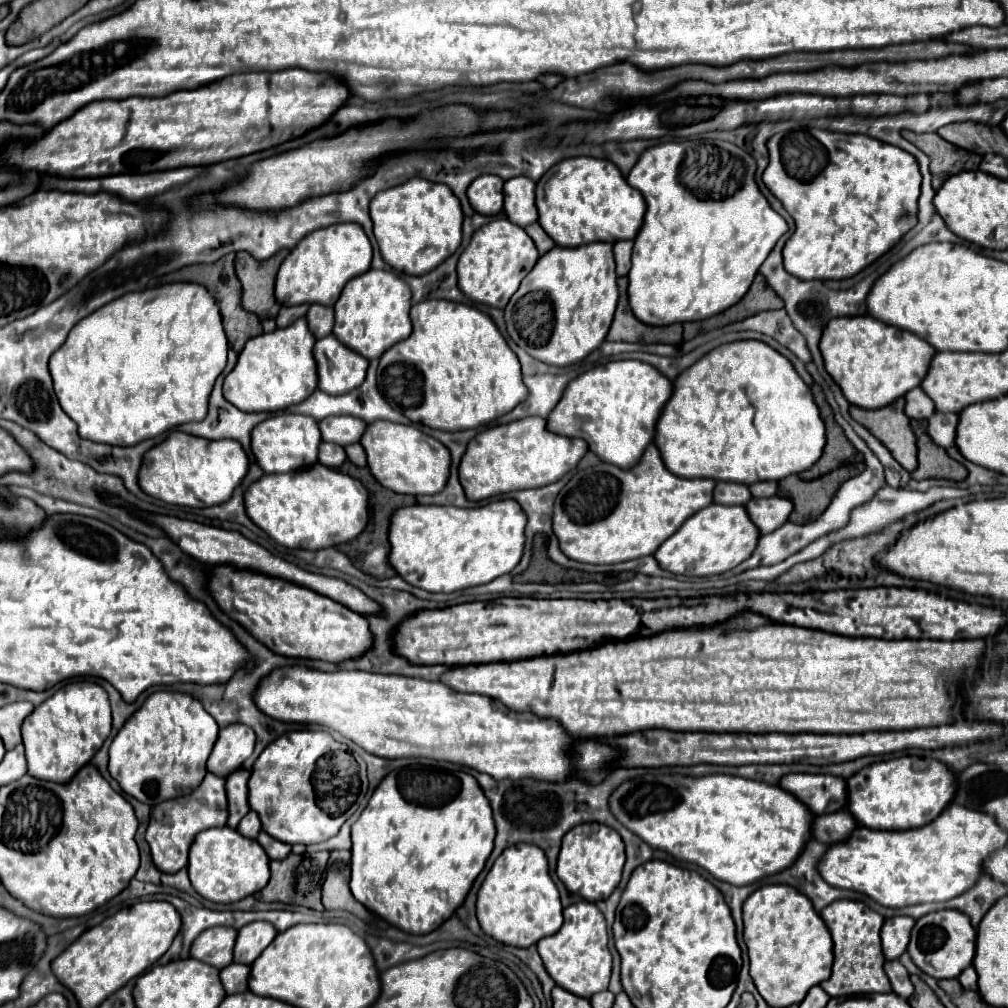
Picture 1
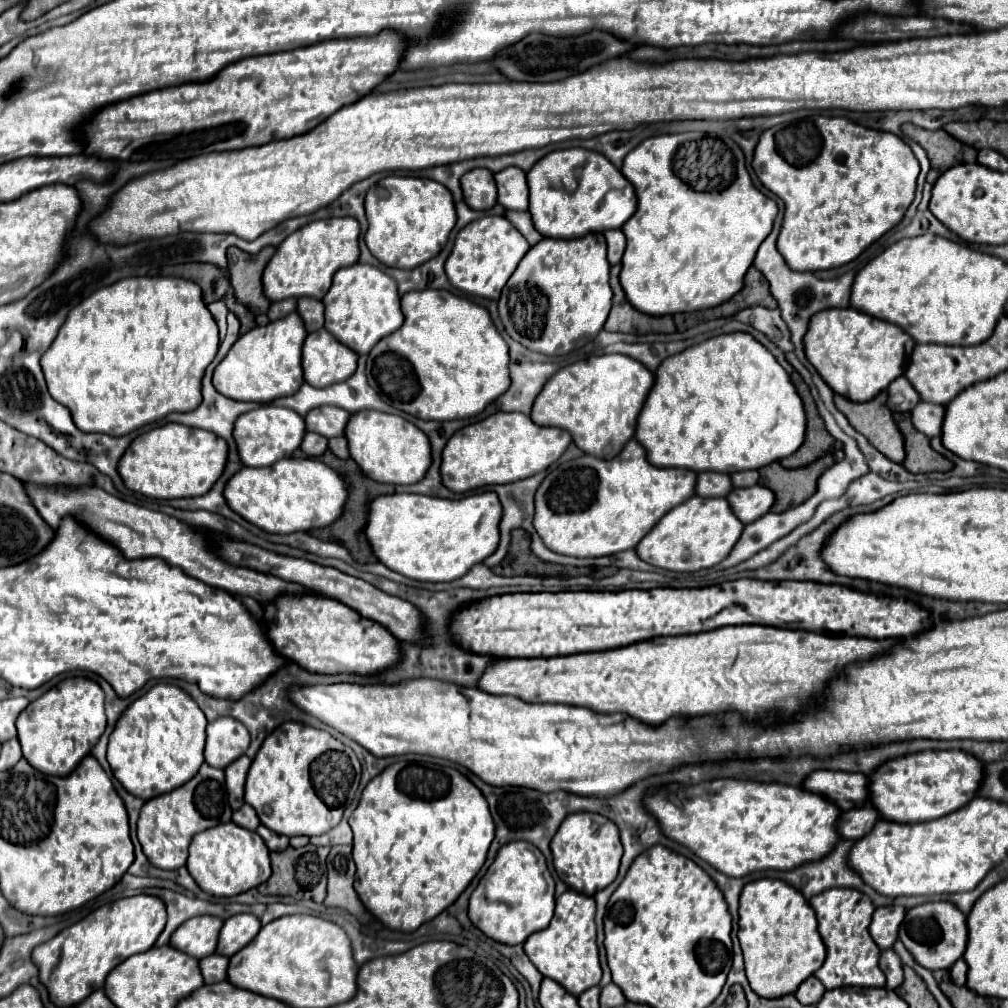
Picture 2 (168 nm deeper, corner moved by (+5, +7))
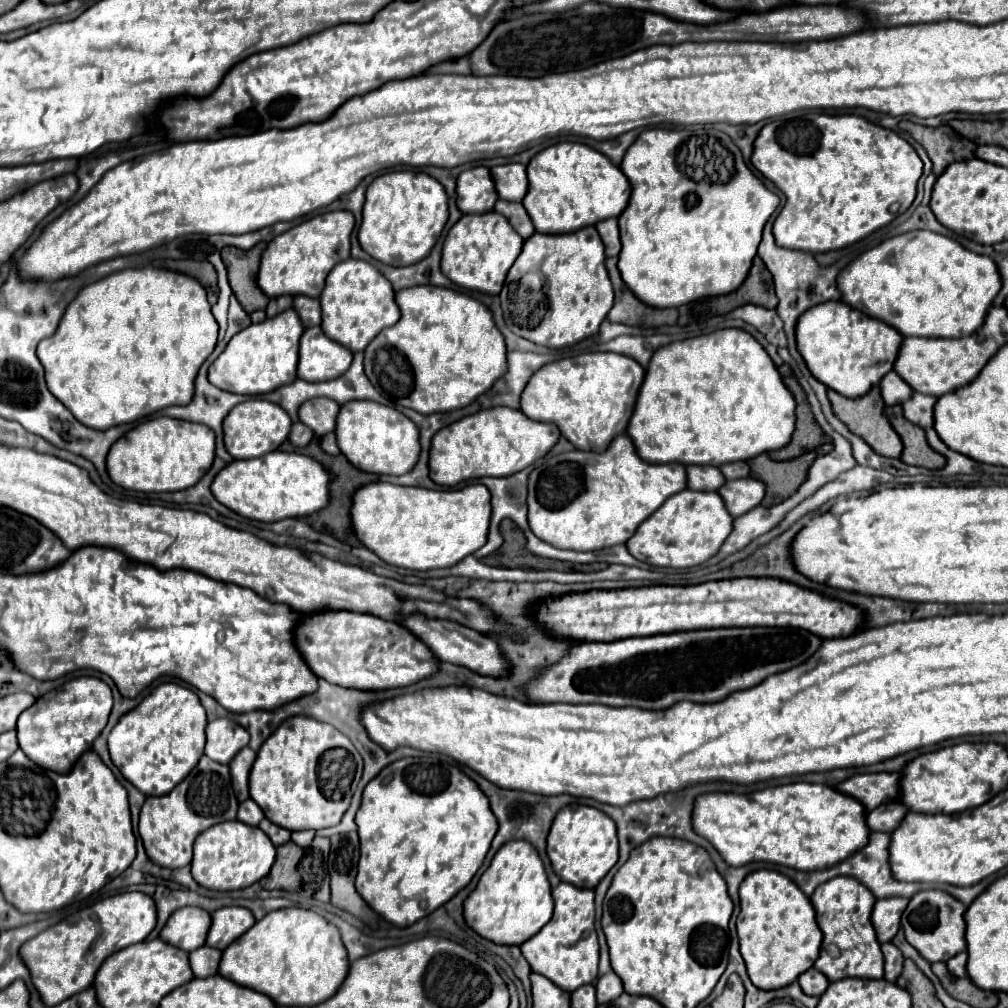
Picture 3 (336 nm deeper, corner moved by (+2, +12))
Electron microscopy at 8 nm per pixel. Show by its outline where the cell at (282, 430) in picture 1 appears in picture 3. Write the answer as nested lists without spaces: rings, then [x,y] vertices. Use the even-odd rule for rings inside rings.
[[[248,399],[248,401],[236,405],[224,419],[224,423],[222,423],[224,445],[226,445],[226,451],[234,459],[260,457],[270,451],[276,451],[282,445],[282,441],[288,439],[290,427],[292,427],[292,421],[290,421],[288,413],[284,413],[284,409],[280,409],[280,405],[266,401],[266,399]]]

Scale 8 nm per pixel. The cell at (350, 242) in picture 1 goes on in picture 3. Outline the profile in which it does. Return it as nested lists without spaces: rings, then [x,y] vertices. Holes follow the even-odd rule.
[[[332,211],[316,215],[282,235],[276,235],[262,253],[258,271],[258,285],[268,297],[306,295],[318,297],[324,289],[324,279],[330,269],[350,259],[350,233],[354,229],[354,215],[350,211]]]

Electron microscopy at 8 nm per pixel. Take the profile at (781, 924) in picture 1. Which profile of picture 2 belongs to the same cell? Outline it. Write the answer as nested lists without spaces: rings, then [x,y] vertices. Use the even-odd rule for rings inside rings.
[[[773,878],[749,882],[741,892],[739,916],[739,942],[747,978],[761,998],[793,994],[801,982],[823,966],[827,950],[817,930],[815,912],[805,896],[787,882]]]

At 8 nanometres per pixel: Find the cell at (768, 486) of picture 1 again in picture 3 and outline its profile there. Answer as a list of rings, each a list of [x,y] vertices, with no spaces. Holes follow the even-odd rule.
[[[736,461],[736,463],[720,465],[720,471],[724,473],[726,479],[740,479],[740,477],[748,477],[750,475],[750,467],[748,467],[746,461]]]

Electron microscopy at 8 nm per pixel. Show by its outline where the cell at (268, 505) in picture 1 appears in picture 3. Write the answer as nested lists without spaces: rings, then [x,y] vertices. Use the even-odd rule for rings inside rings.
[[[272,451],[268,455],[256,457],[256,459],[244,459],[244,461],[232,461],[228,463],[212,481],[210,485],[212,495],[232,509],[234,513],[254,519],[254,521],[280,521],[286,517],[304,517],[310,513],[320,511],[328,503],[328,473],[324,467],[300,453],[284,453],[284,451]]]

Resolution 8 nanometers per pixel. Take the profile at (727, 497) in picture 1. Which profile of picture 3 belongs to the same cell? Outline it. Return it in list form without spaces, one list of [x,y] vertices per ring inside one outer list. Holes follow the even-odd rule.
[[[688,465],[686,467],[686,481],[688,489],[692,491],[716,491],[724,485],[724,475],[718,467],[712,465]]]

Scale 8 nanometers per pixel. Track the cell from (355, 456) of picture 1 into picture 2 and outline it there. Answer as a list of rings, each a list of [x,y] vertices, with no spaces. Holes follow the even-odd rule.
[[[345,436],[331,438],[331,440],[329,440],[329,448],[333,450],[333,454],[335,454],[337,458],[349,458],[349,444],[347,444],[347,438],[345,438]]]

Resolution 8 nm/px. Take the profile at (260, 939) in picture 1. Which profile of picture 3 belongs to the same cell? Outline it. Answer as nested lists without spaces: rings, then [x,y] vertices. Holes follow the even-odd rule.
[[[220,907],[212,911],[212,925],[208,929],[206,945],[230,945],[254,923],[254,917],[244,907]]]

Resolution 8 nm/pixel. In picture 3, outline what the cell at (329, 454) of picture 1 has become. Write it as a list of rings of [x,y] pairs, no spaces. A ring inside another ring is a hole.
[[[300,421],[292,425],[292,431],[290,431],[288,440],[295,446],[306,446],[310,439],[312,439],[314,433],[308,427],[304,427]]]

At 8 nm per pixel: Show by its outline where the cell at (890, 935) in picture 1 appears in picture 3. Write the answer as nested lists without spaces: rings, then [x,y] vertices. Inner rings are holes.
[[[888,897],[878,899],[872,909],[872,925],[876,929],[876,937],[880,943],[892,941],[892,937],[900,929],[900,917],[906,909],[908,899],[906,897]]]

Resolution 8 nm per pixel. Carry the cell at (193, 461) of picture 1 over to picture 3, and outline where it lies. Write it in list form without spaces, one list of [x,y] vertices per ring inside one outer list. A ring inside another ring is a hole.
[[[156,417],[130,429],[112,445],[106,457],[106,471],[116,485],[130,491],[182,491],[196,485],[210,469],[214,461],[214,445],[214,431],[206,425],[172,417]]]

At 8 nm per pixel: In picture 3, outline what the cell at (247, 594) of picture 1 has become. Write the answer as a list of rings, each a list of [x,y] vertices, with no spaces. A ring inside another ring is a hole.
[[[324,611],[320,615],[306,615],[296,629],[296,645],[320,679],[362,691],[414,685],[434,675],[440,663],[440,659],[404,625],[368,613]]]

